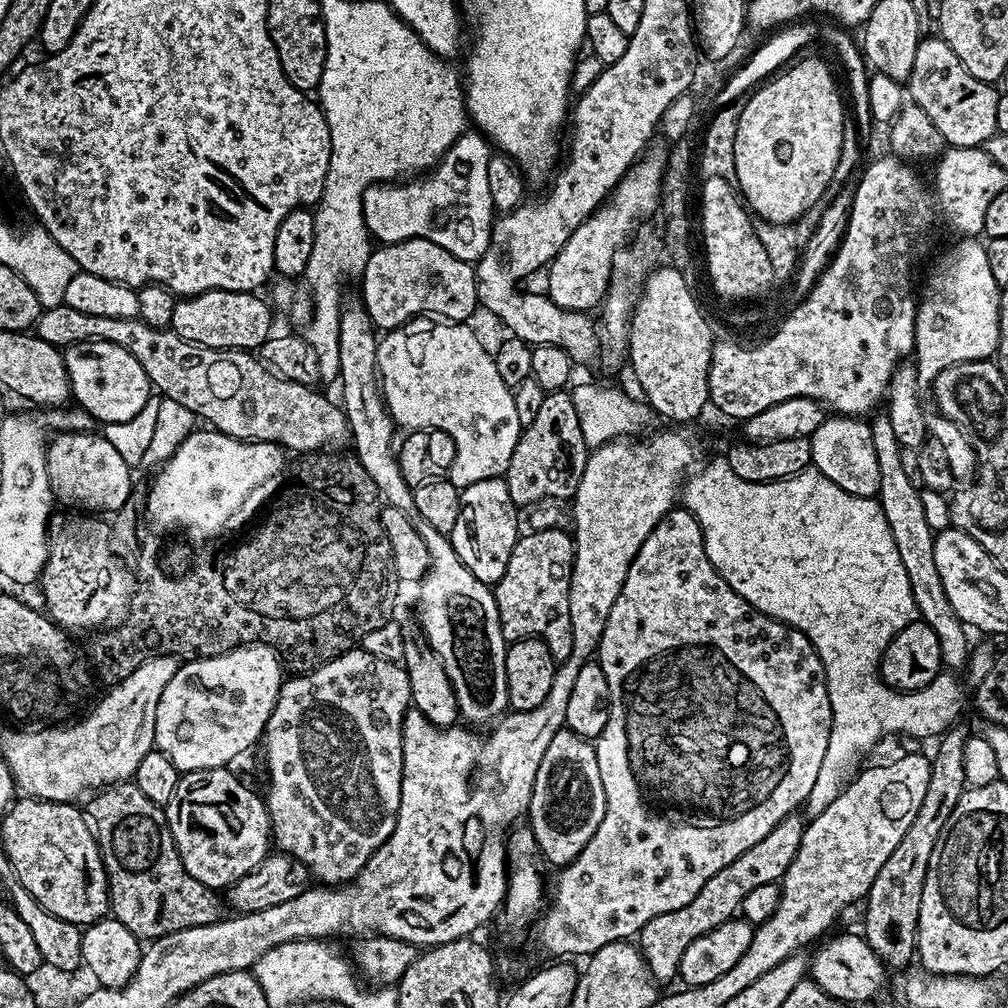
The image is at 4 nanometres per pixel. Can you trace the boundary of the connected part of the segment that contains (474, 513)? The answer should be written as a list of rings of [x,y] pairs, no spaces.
[[[507,479],[483,480],[467,485],[460,494],[458,522],[450,539],[458,558],[483,584],[494,586],[506,574],[506,562],[518,539],[516,532],[518,505],[510,498]]]

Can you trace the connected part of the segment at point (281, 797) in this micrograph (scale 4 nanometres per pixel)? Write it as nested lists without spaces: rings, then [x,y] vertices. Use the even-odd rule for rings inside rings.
[[[363,650],[343,652],[338,658],[326,662],[321,668],[315,668],[313,672],[296,674],[293,680],[285,679],[280,685],[280,693],[276,699],[274,710],[264,727],[262,737],[262,748],[264,744],[264,764],[268,767],[268,819],[270,821],[270,836],[273,841],[282,840],[286,836],[292,838],[292,832],[288,830],[290,822],[298,822],[306,832],[312,830],[312,864],[316,866],[318,874],[315,879],[324,886],[339,886],[353,880],[357,874],[364,869],[366,862],[390,838],[390,834],[396,825],[400,799],[402,798],[402,726],[404,715],[412,704],[412,691],[408,681],[408,670],[395,660],[383,660],[374,654]]]

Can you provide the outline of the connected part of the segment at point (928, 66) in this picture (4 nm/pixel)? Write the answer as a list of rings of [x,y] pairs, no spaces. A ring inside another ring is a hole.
[[[921,39],[914,54],[914,66],[906,81],[911,103],[926,110],[926,118],[938,126],[945,145],[953,148],[979,148],[996,135],[998,98],[1001,93],[993,85],[982,82],[958,62],[958,54],[950,50],[945,40]]]

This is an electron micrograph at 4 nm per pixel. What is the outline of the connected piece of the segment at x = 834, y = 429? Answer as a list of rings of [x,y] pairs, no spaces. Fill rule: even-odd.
[[[829,415],[810,437],[812,464],[834,486],[842,486],[846,494],[875,497],[880,490],[878,478],[878,454],[874,454],[872,425],[867,419],[855,416]]]

